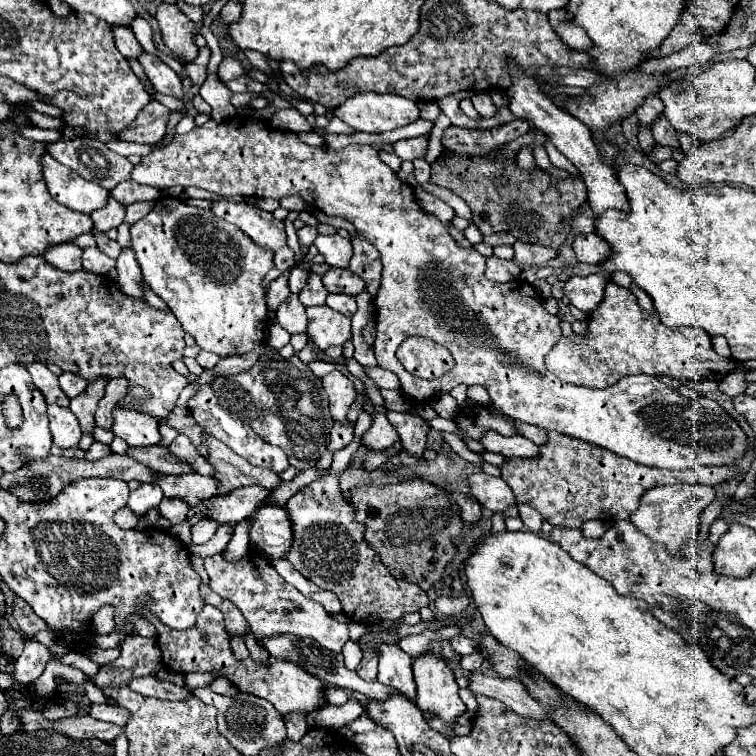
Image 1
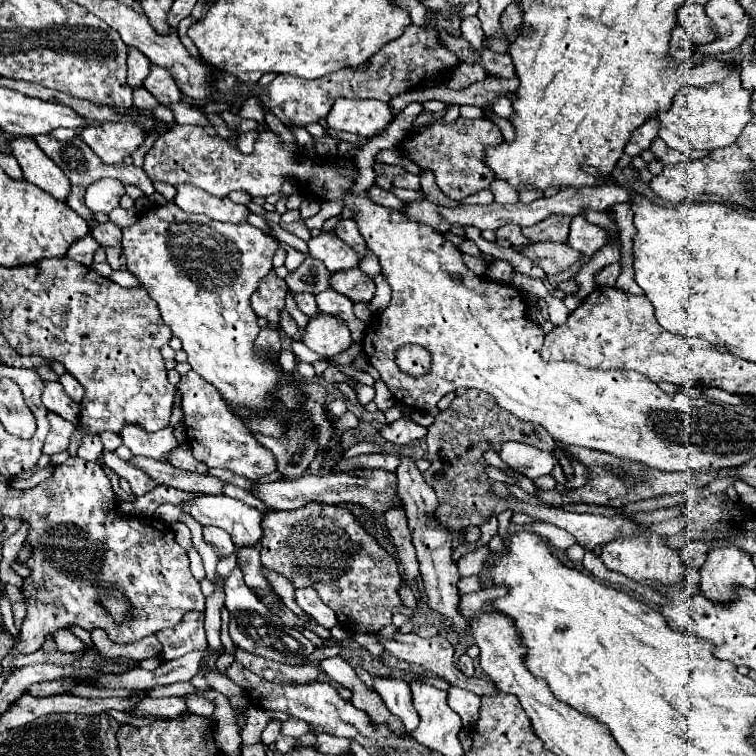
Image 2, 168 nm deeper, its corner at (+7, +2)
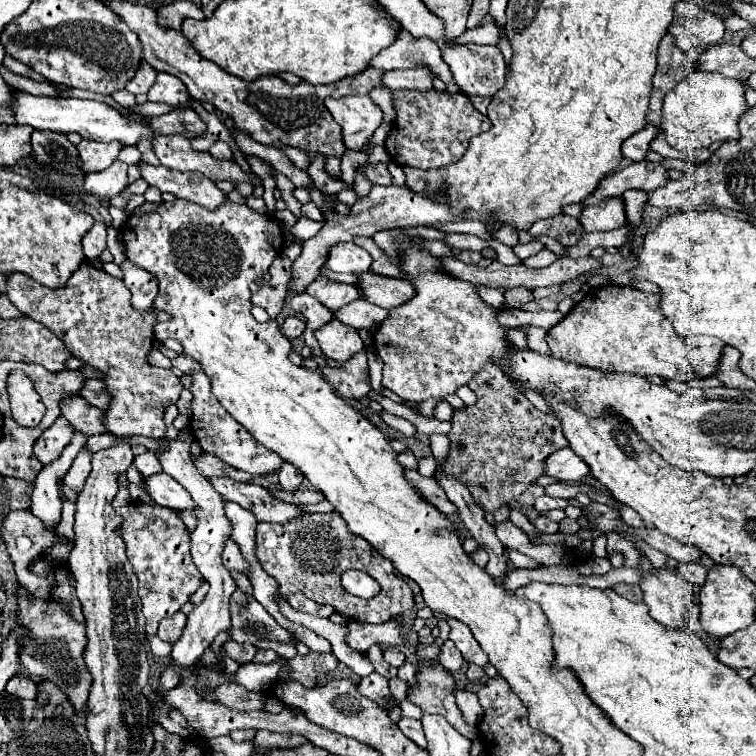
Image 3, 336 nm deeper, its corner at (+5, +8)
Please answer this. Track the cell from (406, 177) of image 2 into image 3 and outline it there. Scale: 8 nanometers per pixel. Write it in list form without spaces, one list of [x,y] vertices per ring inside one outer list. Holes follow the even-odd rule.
[[[361,163],[355,167],[355,171],[363,173],[373,185],[391,185],[391,175],[385,163]]]

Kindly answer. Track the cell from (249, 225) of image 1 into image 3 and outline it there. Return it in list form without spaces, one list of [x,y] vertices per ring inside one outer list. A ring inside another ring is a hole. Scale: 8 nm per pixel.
[[[139,161],[139,171],[141,171],[141,177],[151,187],[157,187],[163,193],[173,193],[179,199],[199,203],[207,209],[217,209],[221,203],[227,201],[225,193],[219,187],[215,187],[215,183],[209,181],[205,175],[173,171],[163,165],[153,167],[143,161]]]

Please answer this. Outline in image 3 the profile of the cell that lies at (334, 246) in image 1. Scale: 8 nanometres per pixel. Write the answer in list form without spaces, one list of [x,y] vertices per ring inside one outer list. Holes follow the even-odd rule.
[[[337,243],[331,251],[329,251],[329,259],[325,263],[327,269],[335,271],[335,273],[365,273],[371,267],[371,255],[355,245],[355,243]]]

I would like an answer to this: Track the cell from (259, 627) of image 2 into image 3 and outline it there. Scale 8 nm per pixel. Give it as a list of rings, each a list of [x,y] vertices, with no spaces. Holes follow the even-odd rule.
[[[241,589],[231,597],[231,639],[237,643],[255,643],[257,639],[285,641],[289,633]]]

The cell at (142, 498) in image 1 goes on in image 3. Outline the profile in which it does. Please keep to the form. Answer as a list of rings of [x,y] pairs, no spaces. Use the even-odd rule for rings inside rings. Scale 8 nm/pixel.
[[[147,451],[143,455],[137,455],[133,463],[135,463],[135,467],[139,469],[139,473],[143,477],[149,477],[149,475],[161,471],[161,463],[159,463],[159,459],[157,459],[157,455],[153,451]]]

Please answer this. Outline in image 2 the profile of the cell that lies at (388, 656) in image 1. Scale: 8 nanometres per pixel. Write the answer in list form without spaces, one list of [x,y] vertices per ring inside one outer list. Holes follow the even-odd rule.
[[[373,677],[375,691],[383,697],[387,709],[401,717],[405,723],[407,733],[411,733],[419,725],[419,715],[411,703],[411,689],[405,679],[391,679],[391,677]]]

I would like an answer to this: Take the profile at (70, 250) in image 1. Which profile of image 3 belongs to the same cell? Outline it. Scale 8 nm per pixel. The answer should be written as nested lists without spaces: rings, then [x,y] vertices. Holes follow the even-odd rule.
[[[97,221],[87,233],[87,237],[83,237],[83,251],[85,257],[91,261],[97,259],[105,249],[107,249],[107,227],[103,221]]]

